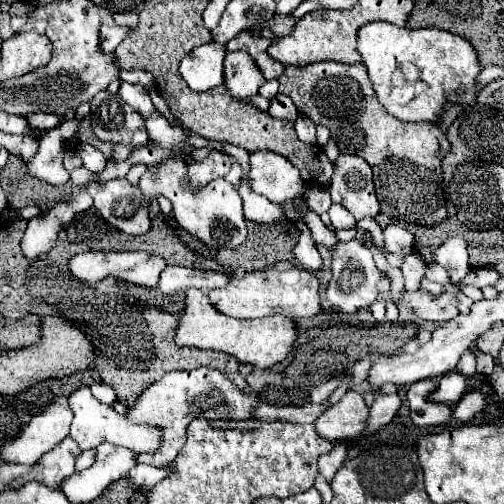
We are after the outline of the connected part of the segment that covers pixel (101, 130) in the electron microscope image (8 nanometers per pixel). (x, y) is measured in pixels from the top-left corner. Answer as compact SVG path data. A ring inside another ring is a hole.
M101 91L91 101L91 127L101 141L139 149L149 143L145 123L119 95Z

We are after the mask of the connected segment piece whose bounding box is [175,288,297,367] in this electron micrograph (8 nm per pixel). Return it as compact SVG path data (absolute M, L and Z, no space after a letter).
M192 288L186 293L185 310L179 319L175 343L187 345L187 347L199 347L199 349L223 351L233 355L241 363L251 363L255 367L271 367L287 357L295 337L297 337L297 331L293 321L283 315L273 315L273 317L263 317L253 321L231 319L227 315L221 315L211 305L205 293Z

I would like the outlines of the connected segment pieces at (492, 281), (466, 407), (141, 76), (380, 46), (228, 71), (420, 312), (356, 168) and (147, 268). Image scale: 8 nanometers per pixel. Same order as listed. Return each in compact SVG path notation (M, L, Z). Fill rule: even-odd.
M472 267L463 279L462 284L472 285L477 288L494 286L501 279L501 275L490 267Z
M469 391L469 393L465 393L463 399L457 403L457 407L455 407L455 417L457 417L459 421L467 423L467 421L471 421L479 411L483 411L483 407L485 407L485 399L481 397L481 393Z
M122 69L119 73L119 77L122 81L140 84L147 90L155 88L155 80L153 75L146 71L125 71Z
M373 21L359 29L357 51L373 79L379 103L401 121L437 121L447 101L469 105L477 95L475 77L481 71L477 53L465 39L449 31L407 29Z
M245 51L225 55L225 87L233 99L249 103L251 97L259 95L259 87L265 83L259 67Z
M403 289L395 305L411 305L415 317L423 321L445 323L459 314L457 293L451 293L451 291L433 295L427 290L407 291Z
M341 153L333 165L335 171L329 185L333 201L341 203L357 221L375 217L381 209L375 197L369 163L357 155Z
M87 251L69 261L69 269L79 281L99 281L113 275L143 287L157 287L165 267L167 263L163 257L149 253Z

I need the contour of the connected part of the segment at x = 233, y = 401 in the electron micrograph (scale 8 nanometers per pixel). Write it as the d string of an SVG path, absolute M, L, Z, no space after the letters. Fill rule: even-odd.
M201 367L193 371L171 371L163 379L149 385L139 397L137 403L129 405L125 417L131 423L151 423L161 431L161 445L155 453L135 453L137 463L149 465L167 465L177 455L177 449L185 443L185 431L193 419L249 419L251 409L257 407L257 395L241 393L239 387L225 379L217 369Z

